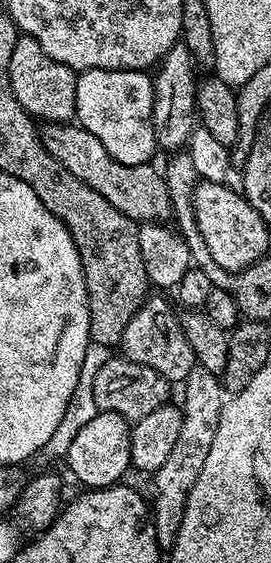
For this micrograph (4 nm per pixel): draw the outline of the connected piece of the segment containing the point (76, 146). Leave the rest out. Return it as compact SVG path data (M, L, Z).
M73 121L68 123L42 122L39 130L47 153L51 153L51 157L55 157L55 161L59 161L63 169L68 169L75 177L79 177L83 185L91 185L95 193L103 193L103 197L107 197L107 201L111 201L115 209L119 209L139 225L161 223L165 221L165 218L169 219L172 216L172 201L168 196L165 176L160 170L156 171L153 168L152 162L143 165L123 165L115 161L115 157L111 157L111 153L103 149L103 144L100 143L99 137L95 137L95 133L87 133L85 127Z

